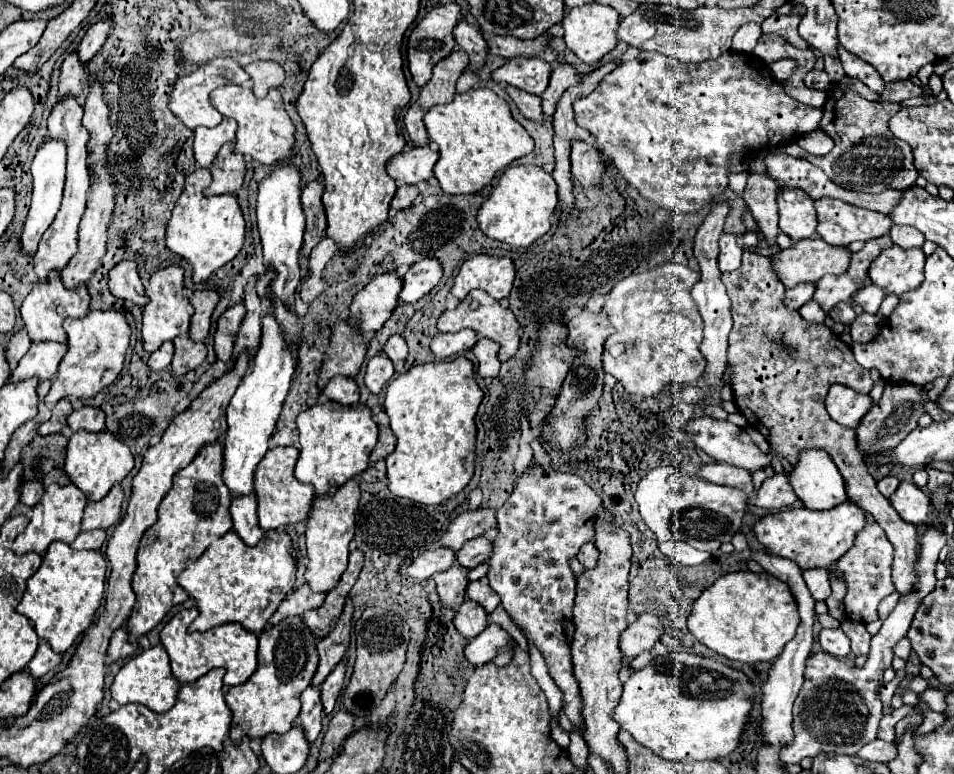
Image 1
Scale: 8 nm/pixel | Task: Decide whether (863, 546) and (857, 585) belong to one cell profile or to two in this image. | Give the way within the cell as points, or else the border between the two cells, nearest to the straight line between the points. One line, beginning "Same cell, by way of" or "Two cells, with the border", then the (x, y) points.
Same cell, by way of (860, 568)

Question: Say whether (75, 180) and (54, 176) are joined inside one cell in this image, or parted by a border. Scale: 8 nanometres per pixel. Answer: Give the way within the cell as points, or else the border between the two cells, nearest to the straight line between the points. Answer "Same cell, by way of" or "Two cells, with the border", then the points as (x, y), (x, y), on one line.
Two cells, with the border (35, 254), (38, 250), (40, 239), (42, 239), (46, 229), (56, 218), (65, 185), (65, 143), (57, 142), (57, 140), (50, 138)

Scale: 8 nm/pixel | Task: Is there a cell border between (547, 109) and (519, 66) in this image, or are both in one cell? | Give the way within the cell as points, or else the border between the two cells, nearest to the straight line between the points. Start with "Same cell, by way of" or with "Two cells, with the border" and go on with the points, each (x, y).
Two cells, with the border (540, 96), (548, 88), (550, 75), (552, 74), (554, 66)

